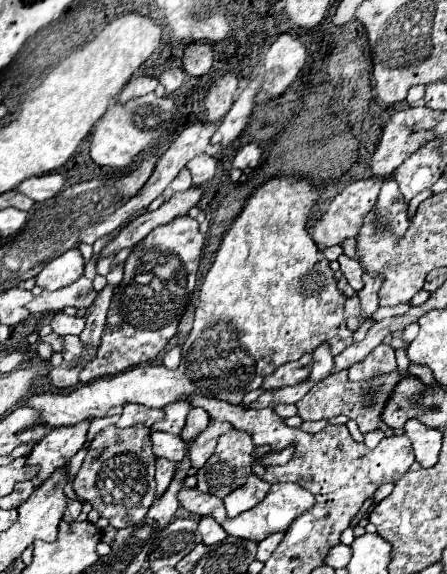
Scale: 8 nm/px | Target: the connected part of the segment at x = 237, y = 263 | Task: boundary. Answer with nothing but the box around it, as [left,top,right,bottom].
[27,177,353,427]

